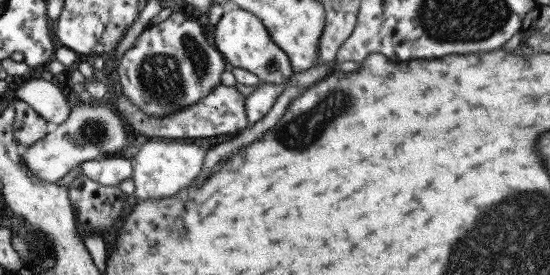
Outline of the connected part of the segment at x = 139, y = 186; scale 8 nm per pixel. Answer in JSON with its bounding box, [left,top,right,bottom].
[131,142,206,201]

